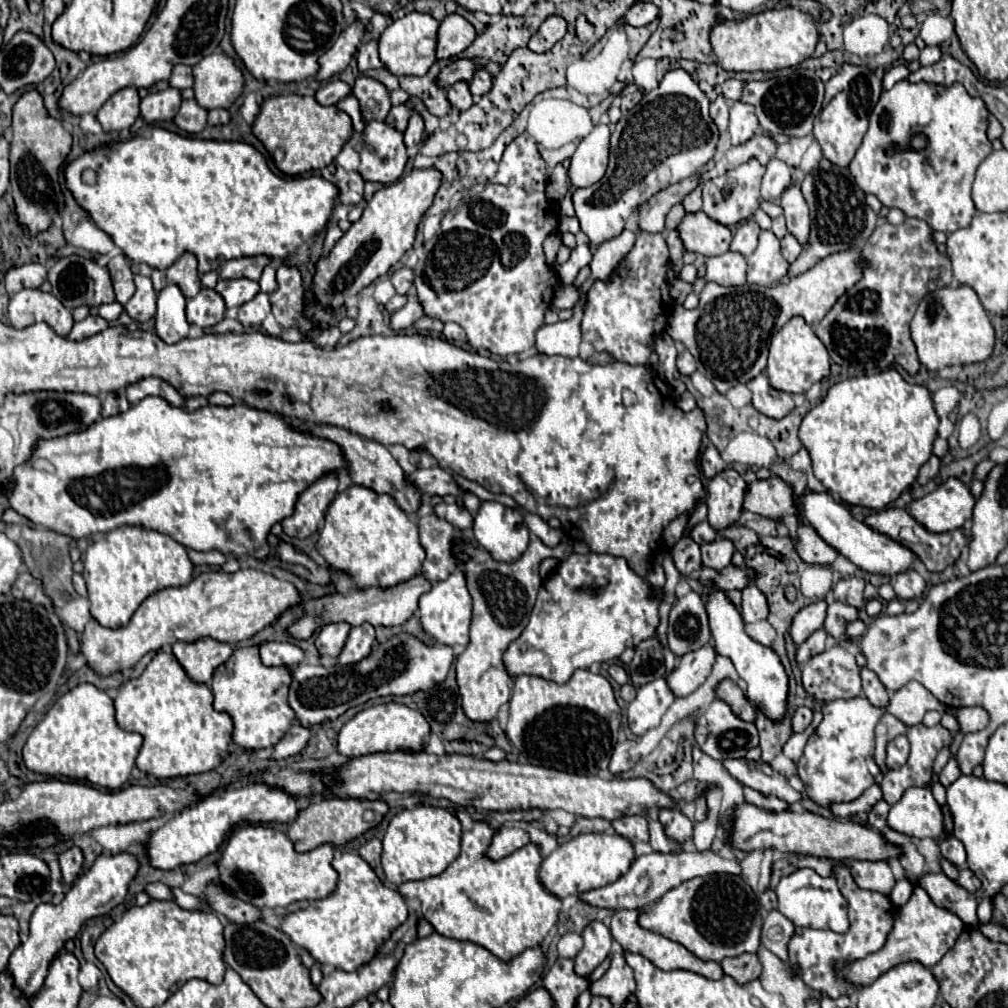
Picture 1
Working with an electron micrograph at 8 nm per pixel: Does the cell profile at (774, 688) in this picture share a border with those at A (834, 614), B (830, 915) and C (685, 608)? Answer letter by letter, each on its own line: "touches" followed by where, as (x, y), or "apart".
A: apart
B: apart
C: touches (708, 619)

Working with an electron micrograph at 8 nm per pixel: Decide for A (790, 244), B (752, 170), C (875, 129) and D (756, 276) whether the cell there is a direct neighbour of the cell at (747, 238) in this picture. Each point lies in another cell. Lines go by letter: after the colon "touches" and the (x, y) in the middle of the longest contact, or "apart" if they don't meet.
A: apart
B: touches (744, 221)
C: apart
D: touches (756, 245)

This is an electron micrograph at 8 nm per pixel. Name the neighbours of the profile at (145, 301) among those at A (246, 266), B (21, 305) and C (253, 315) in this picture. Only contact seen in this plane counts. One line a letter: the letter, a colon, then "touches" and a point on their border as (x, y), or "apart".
A: apart
B: apart
C: apart

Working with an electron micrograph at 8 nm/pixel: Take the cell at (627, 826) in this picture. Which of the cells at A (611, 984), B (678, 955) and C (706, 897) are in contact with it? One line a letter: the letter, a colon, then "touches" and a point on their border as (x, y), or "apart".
A: apart
B: apart
C: apart

